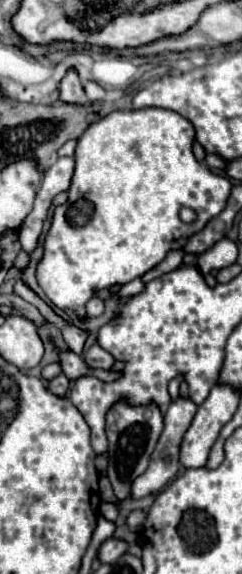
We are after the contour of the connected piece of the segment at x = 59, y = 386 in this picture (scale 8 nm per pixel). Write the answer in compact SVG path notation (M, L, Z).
M60 373L58 377L54 377L54 379L50 381L50 391L52 391L54 395L64 397L64 395L68 393L68 389L70 389L70 381L68 381L68 377L66 377L64 373Z

